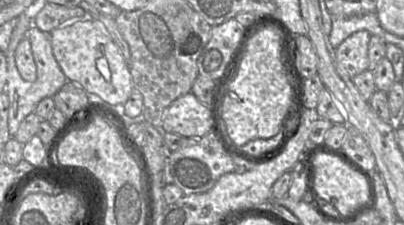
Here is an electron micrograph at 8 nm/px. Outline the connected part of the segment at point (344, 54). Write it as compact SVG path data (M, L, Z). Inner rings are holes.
M365 30L357 31L335 48L337 61L351 79L369 69L370 36L371 34Z

